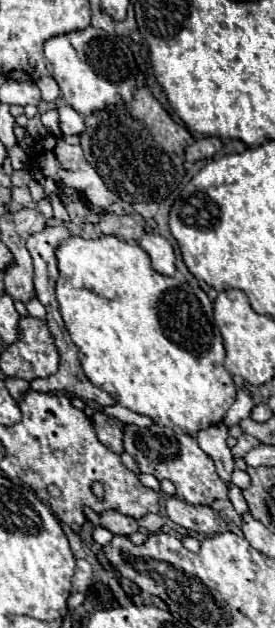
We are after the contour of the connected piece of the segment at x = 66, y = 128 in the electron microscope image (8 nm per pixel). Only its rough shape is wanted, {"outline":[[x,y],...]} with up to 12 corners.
{"outline":[[71,106],[59,108],[59,124],[65,136],[85,130],[81,114]]}

